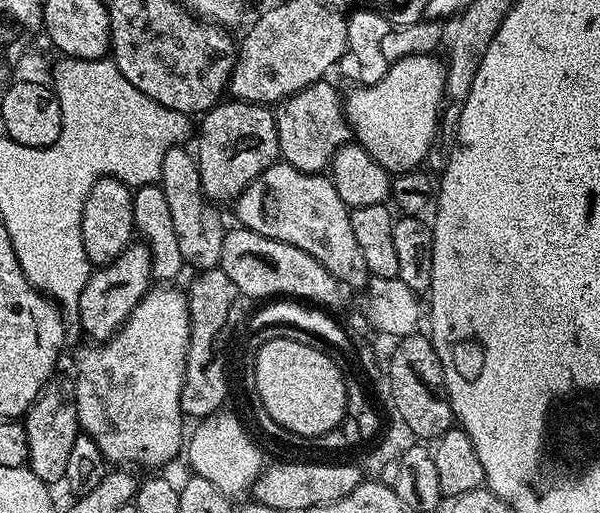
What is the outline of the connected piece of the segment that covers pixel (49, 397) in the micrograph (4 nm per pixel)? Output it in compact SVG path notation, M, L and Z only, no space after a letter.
M48 381L45 387L46 392L40 394L38 400L27 409L23 422L25 432L29 436L27 465L42 482L48 484L63 482L69 451L73 448L73 440L77 440L81 432L77 416L77 400L72 393L72 383L55 381Z

